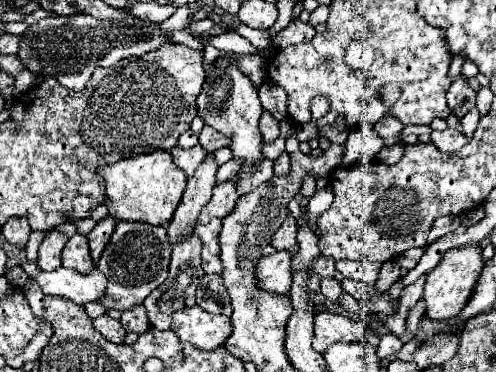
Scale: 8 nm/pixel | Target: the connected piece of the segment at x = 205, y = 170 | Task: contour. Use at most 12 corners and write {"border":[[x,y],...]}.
{"border":[[214,152],[188,178],[168,224],[172,244],[192,232],[212,196],[218,168]]}

